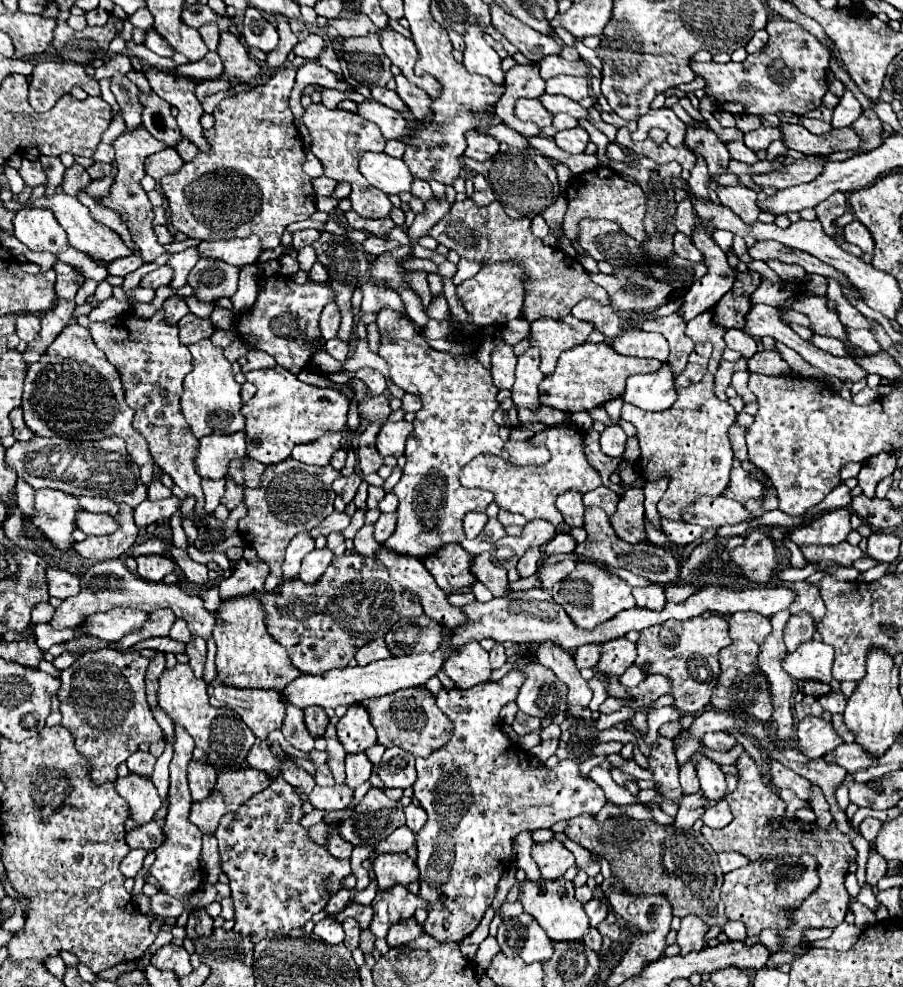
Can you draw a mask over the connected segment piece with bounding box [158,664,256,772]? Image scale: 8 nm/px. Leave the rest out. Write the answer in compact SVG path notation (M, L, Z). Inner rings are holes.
M176 664L174 668L166 668L160 676L158 688L158 706L172 718L172 722L184 728L196 742L196 748L204 750L208 762L218 770L224 772L228 768L240 770L246 768L246 754L250 752L256 736L254 732L232 712L230 708L214 708L210 706L208 686L202 678L196 678L188 664Z

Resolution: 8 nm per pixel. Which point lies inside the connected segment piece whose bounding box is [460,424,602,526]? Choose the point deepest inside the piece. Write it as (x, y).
(531, 491)

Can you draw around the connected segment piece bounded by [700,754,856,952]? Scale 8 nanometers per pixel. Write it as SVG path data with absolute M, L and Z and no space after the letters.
M742 754L736 762L736 768L740 772L740 784L734 792L726 796L726 802L730 804L730 810L734 814L732 822L720 830L702 828L702 836L708 840L708 844L716 852L740 852L746 858L754 860L772 860L784 854L810 854L818 860L818 876L820 884L800 908L792 908L788 916L792 916L792 924L788 930L778 932L782 938L782 950L794 950L802 944L804 932L808 928L836 928L844 922L844 916L848 912L848 900L850 894L844 888L844 874L848 872L848 860L856 856L856 850L852 848L848 836L844 836L834 824L830 828L820 828L818 824L806 824L800 820L786 820L784 818L784 802L776 792L772 792L764 784L750 784L746 792L742 792L742 774L760 774L754 760L748 754Z

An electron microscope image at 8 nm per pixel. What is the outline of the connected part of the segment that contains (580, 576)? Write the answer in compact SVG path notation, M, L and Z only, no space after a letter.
M576 562L576 568L564 580L552 586L552 598L566 610L566 614L578 628L588 628L588 630L614 618L618 612L636 606L632 588L624 580L588 562Z

